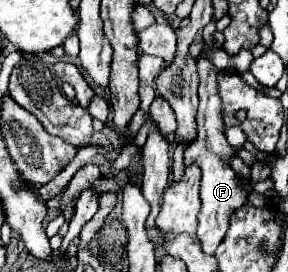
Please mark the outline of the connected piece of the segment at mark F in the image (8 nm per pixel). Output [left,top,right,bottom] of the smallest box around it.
[185,20,271,254]

